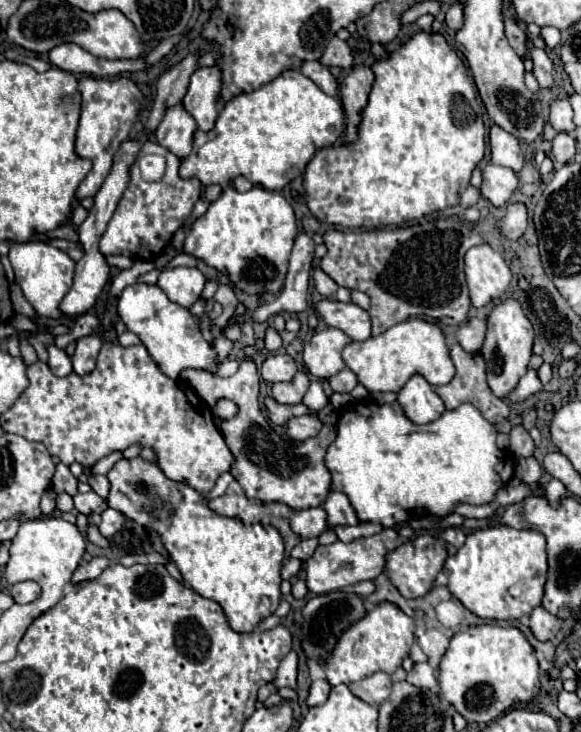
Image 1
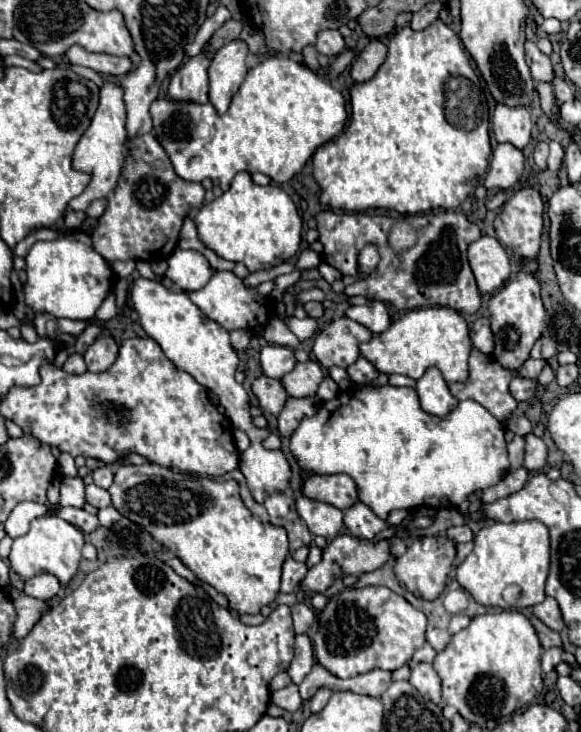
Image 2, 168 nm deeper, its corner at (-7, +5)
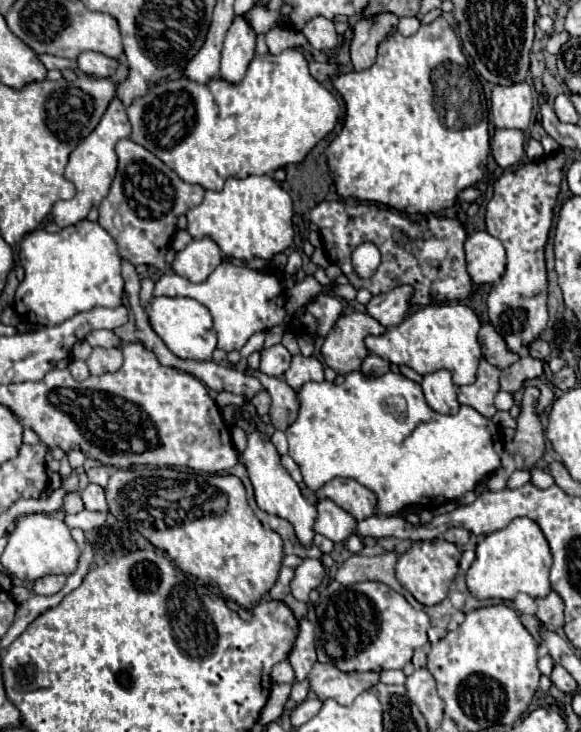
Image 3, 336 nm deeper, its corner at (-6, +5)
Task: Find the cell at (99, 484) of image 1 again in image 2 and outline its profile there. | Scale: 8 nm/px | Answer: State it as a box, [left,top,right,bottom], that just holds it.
[91,466,113,488]

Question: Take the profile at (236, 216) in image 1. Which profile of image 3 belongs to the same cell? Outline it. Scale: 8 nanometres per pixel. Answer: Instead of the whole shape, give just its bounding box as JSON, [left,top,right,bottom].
[186,176,294,260]

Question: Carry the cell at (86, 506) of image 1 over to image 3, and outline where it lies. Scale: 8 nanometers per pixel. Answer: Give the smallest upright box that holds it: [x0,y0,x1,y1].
[80,484,108,512]

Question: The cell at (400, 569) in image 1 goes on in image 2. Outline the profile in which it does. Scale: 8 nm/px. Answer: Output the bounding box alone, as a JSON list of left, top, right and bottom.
[395,536,455,600]

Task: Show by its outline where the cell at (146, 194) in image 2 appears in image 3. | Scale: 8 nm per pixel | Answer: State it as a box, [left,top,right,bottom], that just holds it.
[98,138,204,272]

